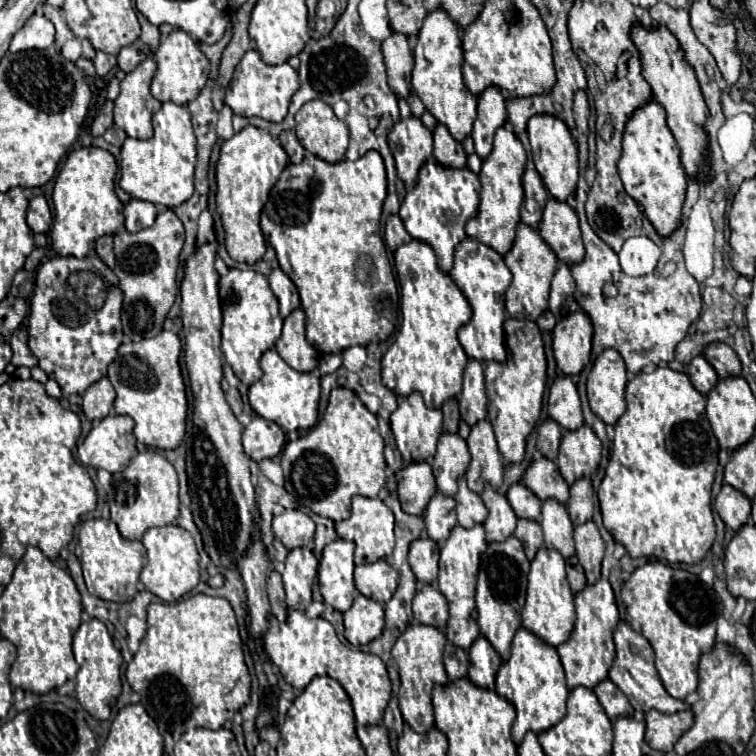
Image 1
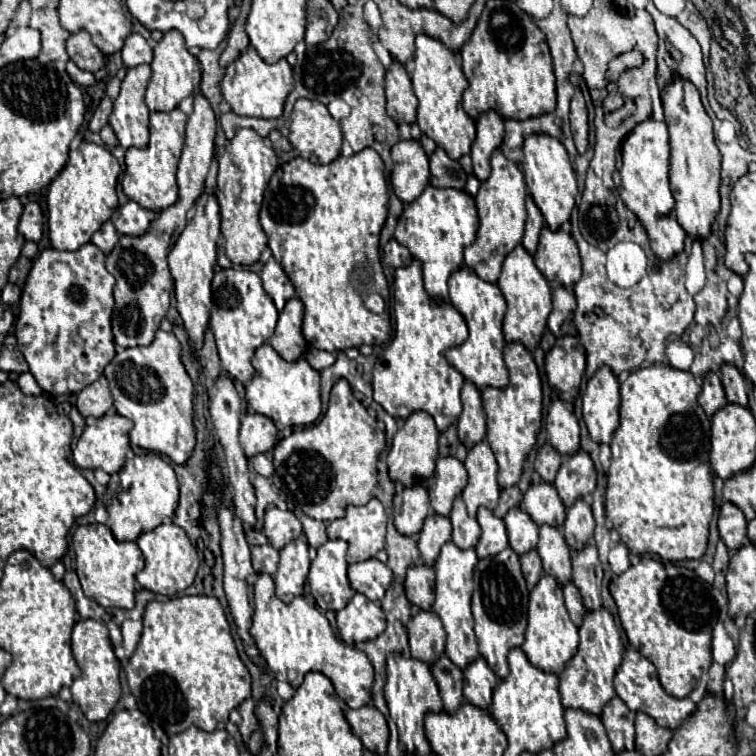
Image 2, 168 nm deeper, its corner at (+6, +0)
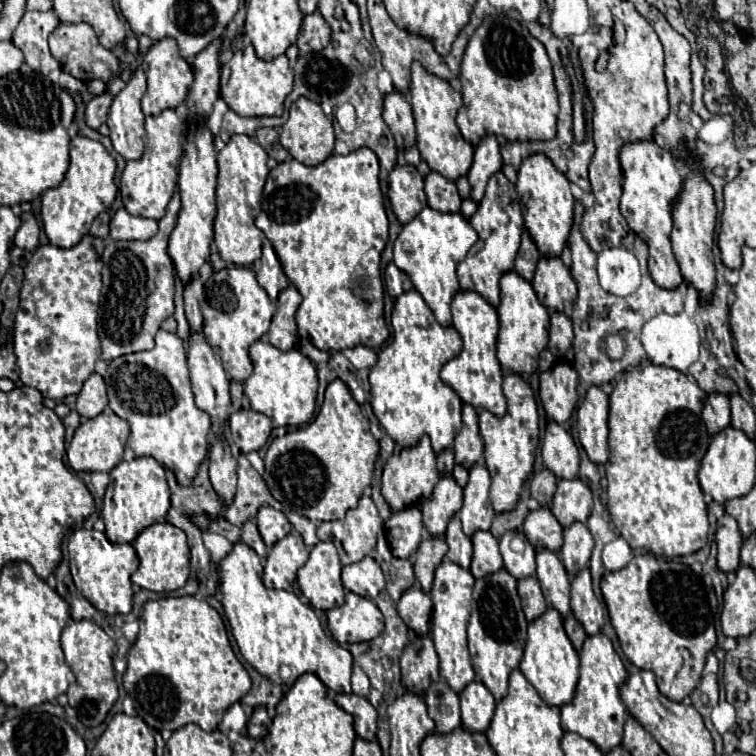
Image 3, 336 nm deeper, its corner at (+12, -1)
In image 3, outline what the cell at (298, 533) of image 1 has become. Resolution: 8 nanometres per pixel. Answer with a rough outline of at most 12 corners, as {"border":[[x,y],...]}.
{"border":[[260,507],[256,515],[266,547],[292,529],[282,511]]}

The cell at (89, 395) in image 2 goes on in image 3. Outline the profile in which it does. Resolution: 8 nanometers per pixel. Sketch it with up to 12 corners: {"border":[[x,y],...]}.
{"border":[[92,373],[78,393],[76,411],[90,419],[108,405],[106,383]]}

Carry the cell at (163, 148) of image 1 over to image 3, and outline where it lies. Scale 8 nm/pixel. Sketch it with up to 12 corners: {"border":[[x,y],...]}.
{"border":[[146,117],[148,147],[128,161],[120,197],[130,215],[162,219],[176,191],[184,123]]}

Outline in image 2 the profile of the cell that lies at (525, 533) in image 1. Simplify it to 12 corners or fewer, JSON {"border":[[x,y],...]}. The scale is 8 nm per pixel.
{"border":[[538,552],[520,556],[528,588],[534,588],[542,574]]}

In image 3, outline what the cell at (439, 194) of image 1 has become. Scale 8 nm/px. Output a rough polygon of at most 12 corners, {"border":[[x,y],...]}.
{"border":[[424,207],[394,263],[444,327],[456,267],[478,241],[460,213]]}

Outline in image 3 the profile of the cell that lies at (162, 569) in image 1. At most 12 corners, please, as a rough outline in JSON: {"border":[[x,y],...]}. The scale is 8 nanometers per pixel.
{"border":[[154,523],[136,537],[136,585],[156,593],[190,575],[186,533]]}

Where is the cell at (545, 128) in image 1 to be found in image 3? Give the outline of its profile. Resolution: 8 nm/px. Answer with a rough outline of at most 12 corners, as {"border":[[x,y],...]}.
{"border":[[546,155],[522,161],[524,225],[540,255],[568,245],[574,197]]}

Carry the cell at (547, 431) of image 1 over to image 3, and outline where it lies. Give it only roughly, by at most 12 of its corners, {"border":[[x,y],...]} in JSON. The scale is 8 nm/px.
{"border":[[548,469],[534,475],[530,493],[540,507],[552,505],[556,477]]}

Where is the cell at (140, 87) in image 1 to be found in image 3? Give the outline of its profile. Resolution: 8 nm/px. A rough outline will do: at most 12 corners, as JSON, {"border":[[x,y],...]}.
{"border":[[142,69],[114,97],[108,127],[114,149],[140,159],[146,149]]}

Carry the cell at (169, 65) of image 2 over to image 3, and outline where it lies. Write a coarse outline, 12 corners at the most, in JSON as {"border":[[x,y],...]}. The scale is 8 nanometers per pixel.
{"border":[[174,39],[144,55],[146,115],[176,109],[194,73]]}

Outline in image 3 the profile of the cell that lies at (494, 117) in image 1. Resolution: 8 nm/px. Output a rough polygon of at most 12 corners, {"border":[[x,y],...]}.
{"border":[[494,135],[476,145],[468,173],[474,203],[482,201],[488,179],[502,171]]}

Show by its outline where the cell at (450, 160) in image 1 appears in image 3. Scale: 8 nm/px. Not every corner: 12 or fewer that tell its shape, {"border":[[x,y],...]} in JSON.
{"border":[[432,171],[424,181],[428,205],[458,213],[456,185]]}

